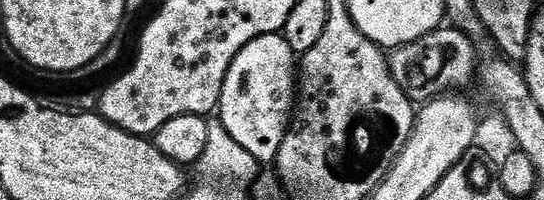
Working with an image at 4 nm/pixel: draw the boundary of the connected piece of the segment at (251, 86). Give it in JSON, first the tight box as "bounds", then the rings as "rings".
{"bounds":[218,33,298,164],"rings":[[[281,33],[262,34],[234,57],[225,77],[218,118],[230,136],[261,164],[275,163],[296,106],[298,58]]]}

